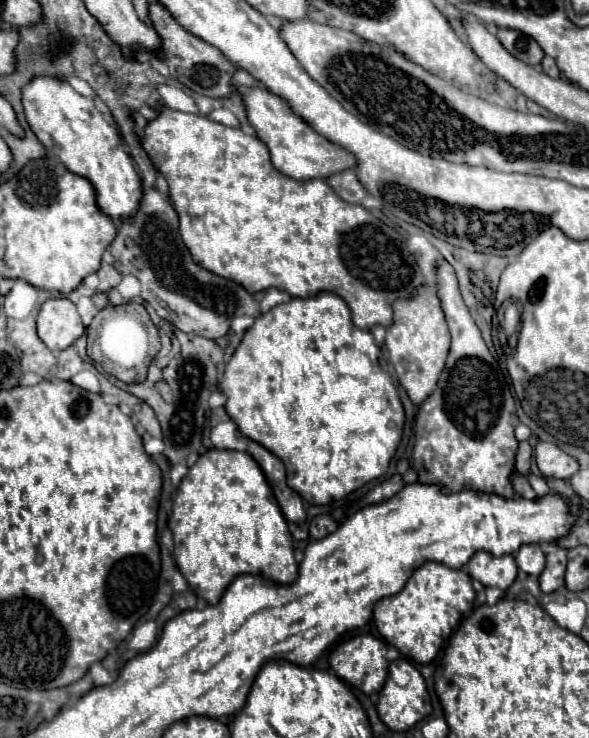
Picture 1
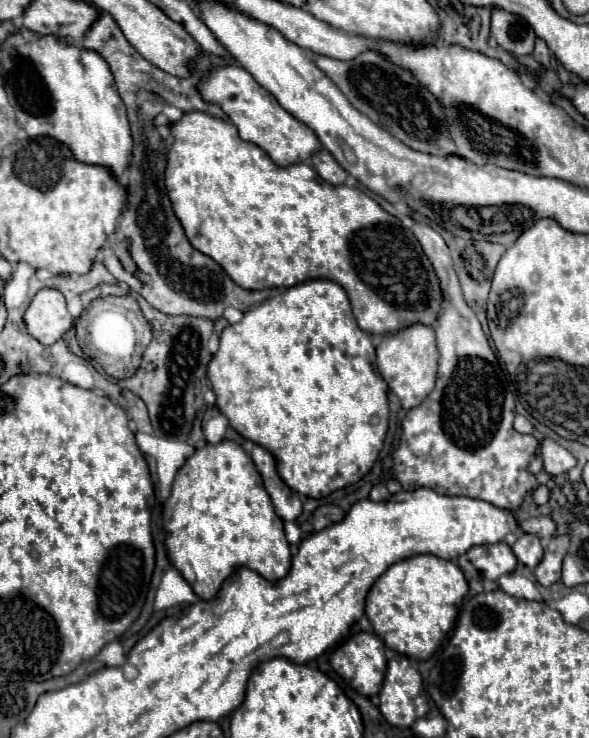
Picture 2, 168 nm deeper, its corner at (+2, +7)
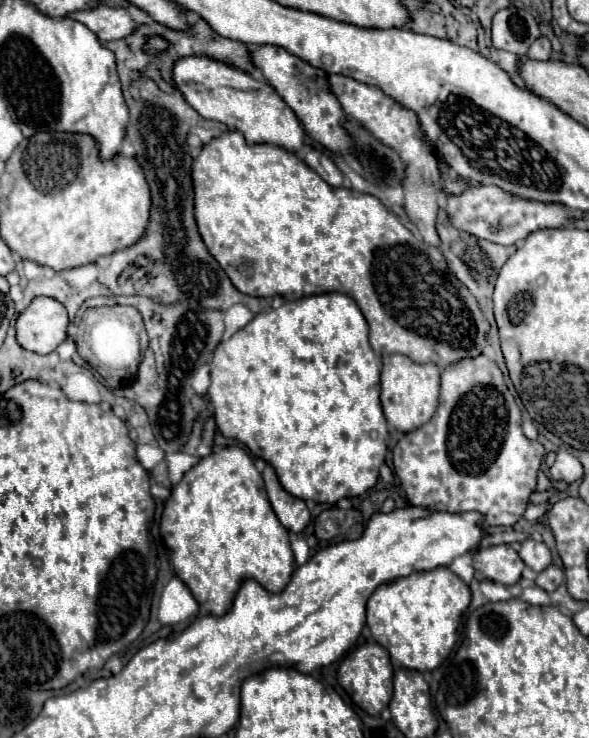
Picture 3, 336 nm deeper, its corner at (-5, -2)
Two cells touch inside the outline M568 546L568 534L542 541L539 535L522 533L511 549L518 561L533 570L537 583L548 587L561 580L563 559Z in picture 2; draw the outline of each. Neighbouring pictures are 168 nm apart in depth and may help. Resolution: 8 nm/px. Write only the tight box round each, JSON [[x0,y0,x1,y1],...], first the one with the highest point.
[[511,533,544,570],[533,536,569,587]]

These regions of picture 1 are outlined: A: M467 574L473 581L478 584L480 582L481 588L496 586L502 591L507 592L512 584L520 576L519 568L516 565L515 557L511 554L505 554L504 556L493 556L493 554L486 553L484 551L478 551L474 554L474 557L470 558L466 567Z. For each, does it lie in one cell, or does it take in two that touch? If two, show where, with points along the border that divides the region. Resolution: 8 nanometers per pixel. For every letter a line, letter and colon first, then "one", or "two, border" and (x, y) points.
A: one

